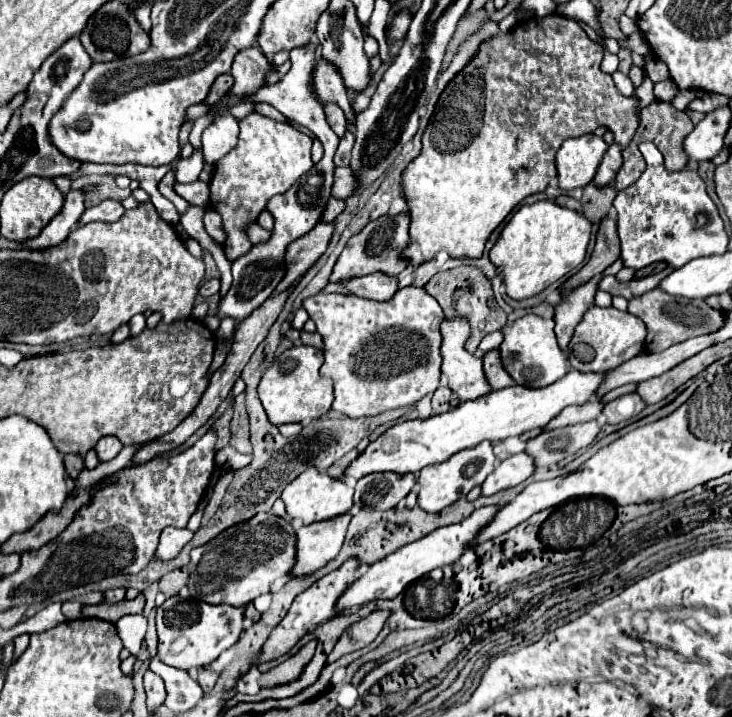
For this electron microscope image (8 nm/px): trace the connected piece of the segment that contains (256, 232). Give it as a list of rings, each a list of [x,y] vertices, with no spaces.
[[[254,223],[254,225],[250,225],[250,227],[248,227],[248,237],[250,237],[250,241],[252,241],[252,244],[254,245],[264,243],[268,241],[270,231],[262,229],[258,223]]]

